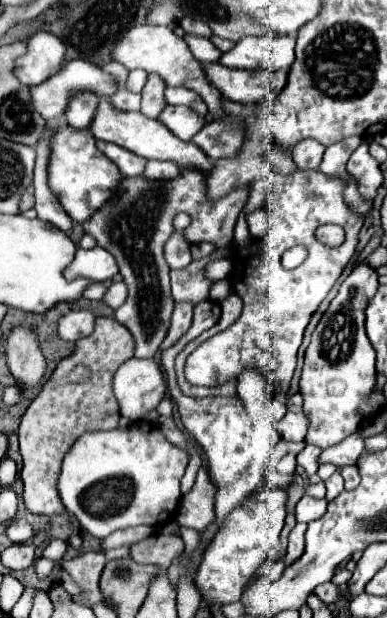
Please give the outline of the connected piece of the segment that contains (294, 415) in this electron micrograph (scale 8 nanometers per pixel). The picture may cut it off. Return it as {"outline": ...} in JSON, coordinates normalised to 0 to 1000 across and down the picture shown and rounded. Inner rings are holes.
{"outline":[[[742,667],[711,686],[711,696],[742,715],[783,715],[793,702],[793,676],[783,667]]]}

